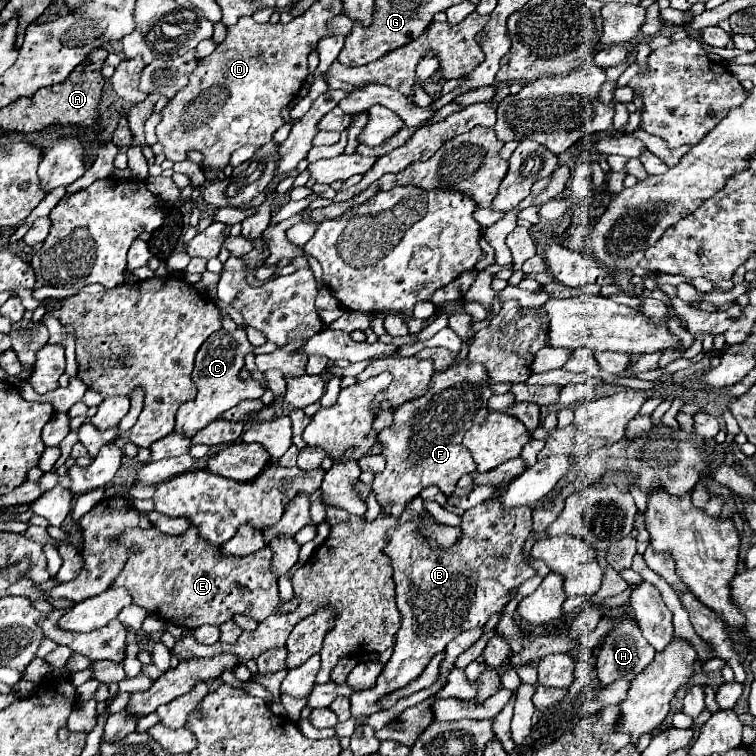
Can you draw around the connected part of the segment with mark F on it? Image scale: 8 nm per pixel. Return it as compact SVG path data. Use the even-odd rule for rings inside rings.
M454 362L446 372L436 372L432 376L432 384L430 390L418 398L418 400L410 400L406 404L402 404L396 412L394 412L394 426L386 428L380 432L378 440L384 446L384 456L386 456L386 470L376 474L374 478L374 490L376 490L376 498L382 506L382 510L390 516L400 516L404 506L418 496L420 490L424 490L426 486L438 486L446 496L450 496L456 490L456 482L464 476L464 474L472 474L476 472L476 464L470 456L470 452L464 448L462 438L466 434L466 430L470 430L474 424L482 424L482 420L486 420L488 416L488 400L494 394L490 388L490 376L486 372L486 368L478 362Z

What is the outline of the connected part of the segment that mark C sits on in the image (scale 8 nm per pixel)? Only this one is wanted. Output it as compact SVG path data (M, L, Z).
M224 328L214 332L198 350L196 364L192 370L192 380L198 386L198 396L192 402L184 402L176 414L176 432L184 432L186 436L194 436L200 428L214 422L222 412L230 410L242 400L260 398L264 394L264 386L258 380L250 380L244 384L238 372L244 368L244 358L252 352L254 346L246 338L246 330L238 328L236 332L226 332Z

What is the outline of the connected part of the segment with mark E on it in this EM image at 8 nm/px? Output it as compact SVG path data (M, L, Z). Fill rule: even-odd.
M190 526L184 534L180 536L168 536L158 532L156 528L134 528L128 530L120 536L120 544L128 548L128 562L124 566L124 570L120 572L120 576L114 580L112 586L124 586L130 594L132 594L132 602L142 606L148 614L160 614L162 620L172 622L176 626L184 626L188 630L194 630L198 626L204 624L224 624L224 622L212 622L212 620L232 620L232 616L236 614L244 614L244 616L252 616L254 620L262 622L266 616L270 616L272 612L294 612L294 608L300 604L300 598L294 596L288 602L282 602L280 592L278 592L278 580L274 580L274 570L270 568L270 558L272 558L272 550L266 546L250 556L222 556L220 546L218 548L210 548L210 544L206 544L206 540L198 540L198 528ZM132 546L138 546L140 552L134 554L130 552Z

